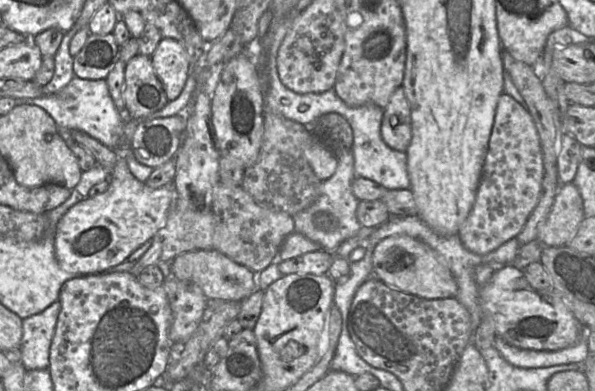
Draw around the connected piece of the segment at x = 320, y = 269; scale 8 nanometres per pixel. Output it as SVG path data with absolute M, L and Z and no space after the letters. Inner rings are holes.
M325 250L309 252L288 260L276 260L282 275L315 274L325 275L331 267L333 253Z

